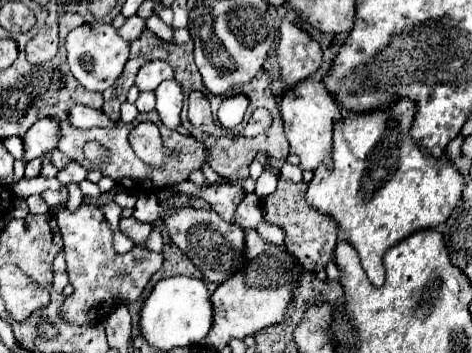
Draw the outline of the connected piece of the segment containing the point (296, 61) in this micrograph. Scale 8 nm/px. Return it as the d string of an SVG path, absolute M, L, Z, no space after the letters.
M282 19L278 59L284 83L294 85L310 77L312 71L318 69L318 63L322 63L320 41L296 23Z

